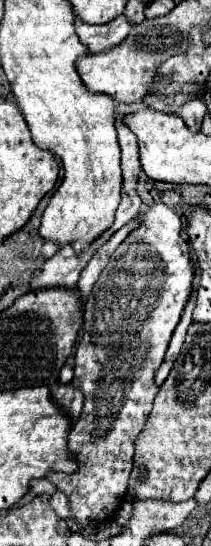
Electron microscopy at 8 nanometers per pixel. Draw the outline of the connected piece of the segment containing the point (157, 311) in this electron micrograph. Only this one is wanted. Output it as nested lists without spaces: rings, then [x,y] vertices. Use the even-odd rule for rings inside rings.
[[[155,203],[145,215],[143,215],[143,225],[133,231],[123,243],[121,247],[117,247],[117,251],[111,255],[107,267],[101,271],[101,277],[99,281],[93,285],[93,291],[91,295],[87,297],[87,303],[85,303],[85,323],[83,323],[83,335],[81,335],[81,343],[77,347],[77,353],[75,353],[75,377],[73,377],[73,387],[81,389],[85,393],[85,407],[83,407],[83,413],[79,417],[79,421],[73,425],[71,433],[69,433],[69,441],[71,441],[71,449],[75,451],[77,459],[79,459],[79,471],[77,473],[71,473],[71,475],[65,475],[65,473],[49,473],[47,479],[53,481],[57,485],[59,491],[63,491],[69,501],[71,501],[71,511],[73,511],[73,517],[75,521],[79,523],[105,523],[111,519],[111,515],[115,515],[121,499],[125,497],[125,491],[127,491],[127,481],[129,481],[129,475],[131,475],[131,469],[133,469],[133,443],[137,439],[137,435],[143,431],[145,423],[147,423],[147,417],[151,413],[151,407],[153,407],[153,399],[159,391],[159,387],[155,385],[153,377],[155,377],[155,371],[159,369],[159,365],[163,363],[163,355],[167,351],[167,345],[169,345],[169,339],[183,315],[183,309],[189,301],[193,293],[193,263],[191,263],[191,257],[189,257],[189,243],[181,237],[181,221],[179,221],[179,215],[175,211],[171,211],[167,205],[163,203]]]

